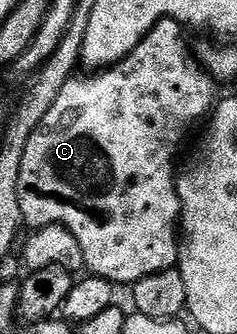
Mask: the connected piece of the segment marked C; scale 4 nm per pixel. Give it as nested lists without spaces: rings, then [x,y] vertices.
[[[164,17],[160,23],[148,33],[136,47],[126,55],[124,61],[117,62],[116,65],[90,72],[89,77],[74,75],[69,78],[69,82],[59,91],[59,99],[43,115],[43,123],[35,127],[31,139],[27,139],[27,151],[23,155],[21,164],[21,190],[19,191],[19,211],[22,222],[34,230],[42,229],[48,225],[61,225],[75,239],[79,241],[79,247],[83,251],[85,260],[84,268],[94,277],[102,277],[112,281],[114,286],[132,286],[133,282],[143,279],[147,275],[155,275],[163,269],[172,269],[178,264],[178,244],[179,244],[179,222],[181,220],[181,204],[177,194],[177,174],[178,170],[173,169],[173,164],[177,161],[177,152],[181,149],[181,144],[185,141],[185,136],[189,133],[189,128],[206,115],[212,114],[218,100],[218,82],[213,80],[201,64],[200,60],[189,50],[189,45],[185,42],[186,26],[182,25],[176,17]]]

